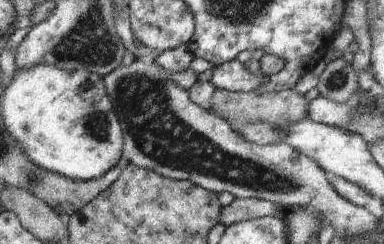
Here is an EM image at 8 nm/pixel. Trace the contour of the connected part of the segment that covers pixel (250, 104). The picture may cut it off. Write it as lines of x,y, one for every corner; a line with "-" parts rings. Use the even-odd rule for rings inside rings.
217,89
206,108
210,106
213,113
224,118
235,129
253,123
271,123
284,127
287,123
298,123
305,120
309,101
305,95
297,93
294,89
262,94
257,94
255,91
236,93

